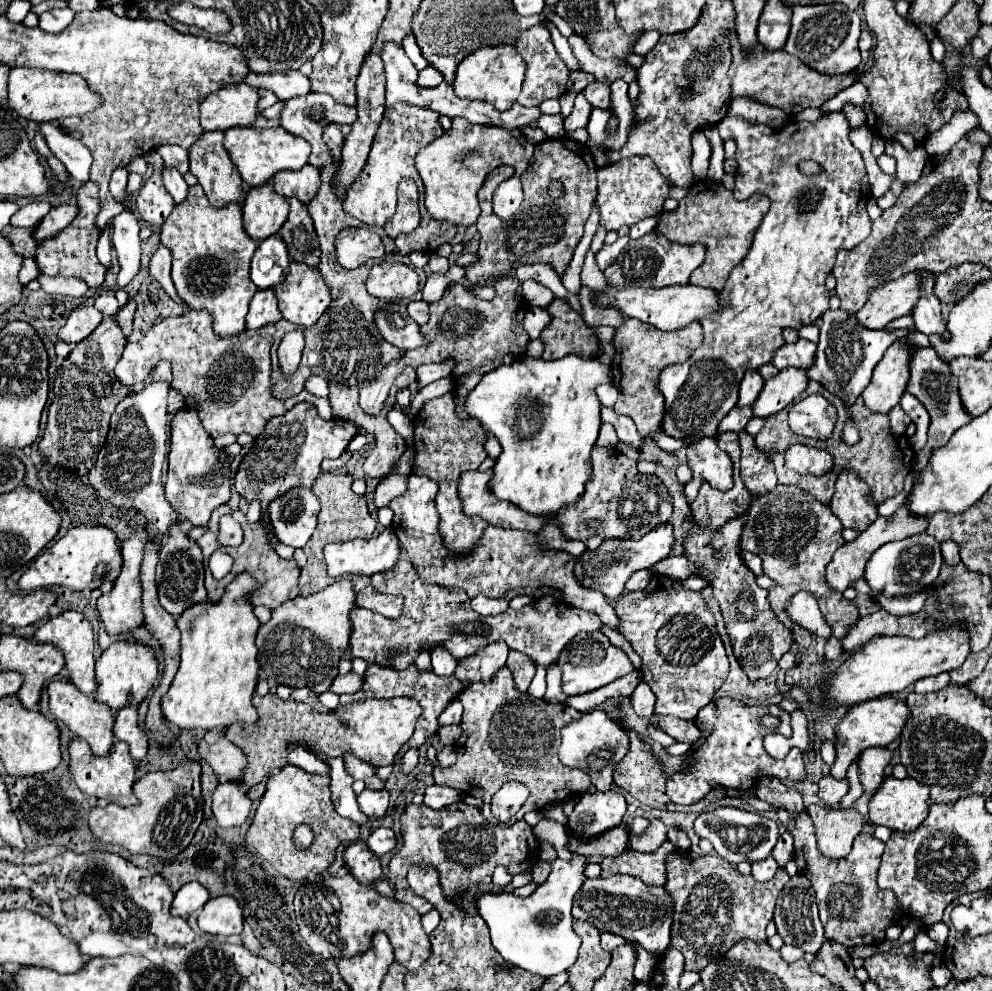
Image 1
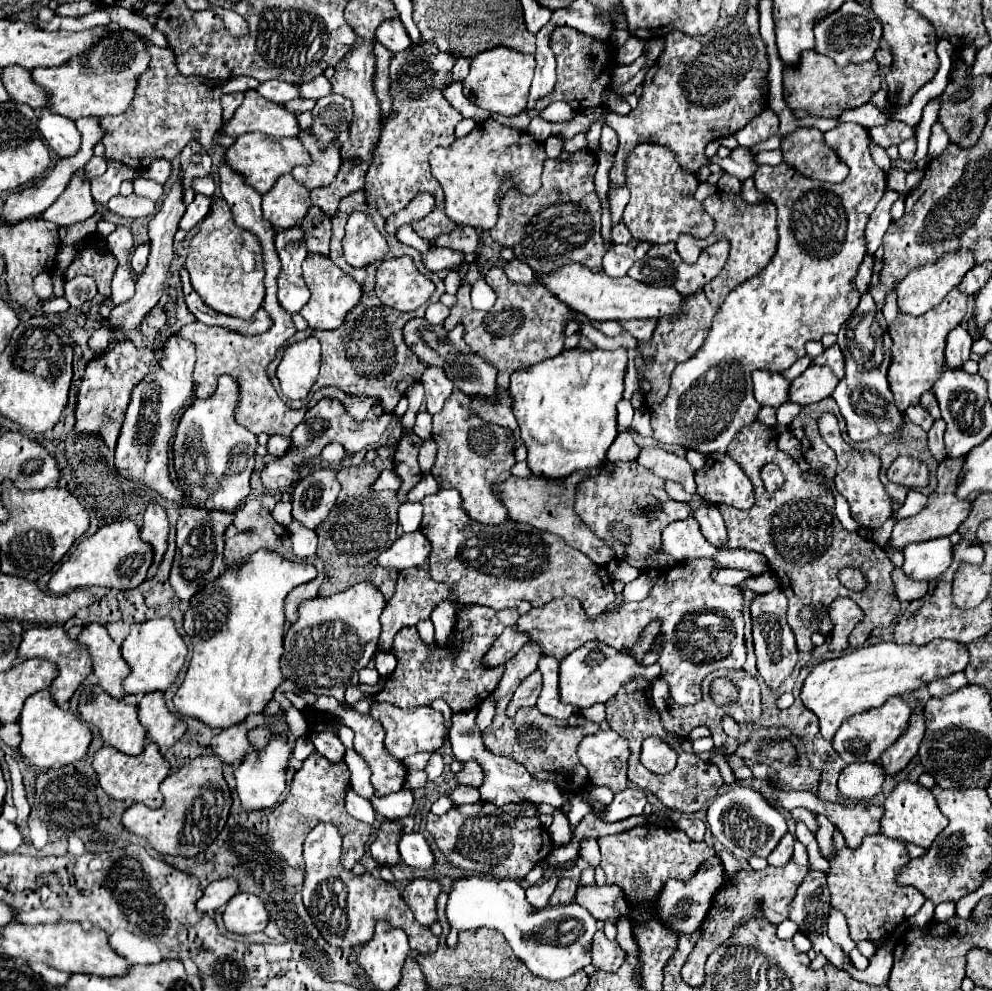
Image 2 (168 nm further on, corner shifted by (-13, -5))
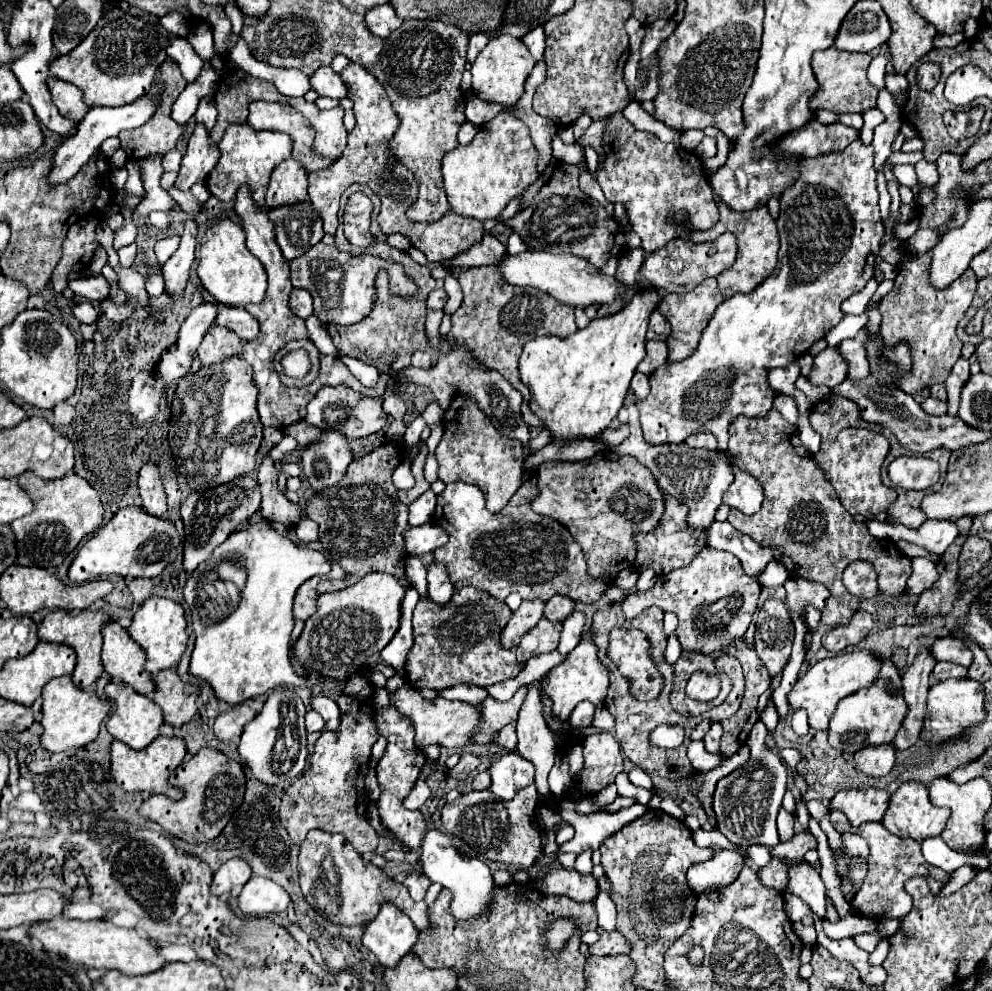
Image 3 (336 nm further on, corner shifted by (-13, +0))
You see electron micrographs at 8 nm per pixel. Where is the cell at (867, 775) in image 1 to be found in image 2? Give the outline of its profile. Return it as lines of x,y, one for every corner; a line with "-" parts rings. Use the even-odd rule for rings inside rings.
918,703
912,717
910,717
910,723
908,723
908,727
904,731
904,737
898,739
896,745
892,745
890,749
886,749
882,753
880,763
882,763
886,773
902,771
910,763
910,759
918,751
918,745
920,745
920,741
924,737
924,731
926,731
926,727
924,727
924,707

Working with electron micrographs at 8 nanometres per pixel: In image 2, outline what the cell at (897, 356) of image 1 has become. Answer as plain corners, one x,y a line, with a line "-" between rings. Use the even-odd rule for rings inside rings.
954,287
936,309
930,309
928,313
918,317
898,313
898,317
890,323
888,333
892,337
892,363
888,369
888,381
898,409
906,411
910,405
918,405
922,393
930,391
934,381
938,381
946,365
946,357
944,357
946,337
950,329
962,323
966,315
966,307
968,307
968,295
962,295
960,289

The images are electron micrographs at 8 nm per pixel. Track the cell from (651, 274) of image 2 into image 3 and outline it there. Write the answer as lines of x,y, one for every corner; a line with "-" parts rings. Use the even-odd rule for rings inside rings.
724,232
712,242
706,244
692,244
688,238
672,240
670,244
646,254
646,260
640,270
640,278
646,280
654,288
662,288
666,292
690,292
694,290
704,278
718,276
720,272
728,270
736,260
736,236

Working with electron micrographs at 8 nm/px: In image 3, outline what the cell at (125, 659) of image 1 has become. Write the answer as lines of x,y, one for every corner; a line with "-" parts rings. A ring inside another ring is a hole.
148,598
138,612
132,618
132,624
128,628
130,638
140,644
140,648
146,652
146,672
156,674
160,670
174,670
180,656
186,650
188,634
186,634
186,618
180,604
168,598

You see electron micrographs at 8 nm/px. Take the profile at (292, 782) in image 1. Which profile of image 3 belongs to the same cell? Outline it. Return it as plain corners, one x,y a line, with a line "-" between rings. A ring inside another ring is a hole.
374,664
362,668
346,682
344,690
338,696
338,706
342,710
342,722
338,732
322,732
322,736
314,744
314,754
310,756
310,768
304,770
300,778
286,790
280,804
280,822
286,828
288,836
302,844
308,830
320,828
330,832
342,832
358,854
374,852
378,844
378,836
368,822
368,794
364,790
364,776
368,772
370,750
378,740
378,732
374,732
374,724
370,724
372,708
372,692
374,686
370,682
370,670
380,670
384,674
396,674
392,666
-
356,698
360,702
356,702

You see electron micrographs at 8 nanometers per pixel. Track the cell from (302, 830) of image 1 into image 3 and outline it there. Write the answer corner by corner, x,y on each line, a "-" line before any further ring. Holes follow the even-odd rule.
310,830
302,842
298,856
300,870
300,888
308,904
328,922
340,926
364,926
372,922
378,914
378,908
384,902
398,906
414,922
418,932
428,930
428,914
424,902
414,902
404,884
394,882
384,870
364,864
362,856
354,852
348,840
342,834
330,834
324,830

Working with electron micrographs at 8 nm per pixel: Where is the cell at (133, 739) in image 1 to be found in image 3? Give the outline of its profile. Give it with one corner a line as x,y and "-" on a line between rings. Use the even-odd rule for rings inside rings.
174,670
154,674
156,690
152,694
154,704
158,704
164,712
164,724
172,728
180,728
190,722
196,714
196,696
198,688
192,684
184,684
-
196,694
196,696
194,696

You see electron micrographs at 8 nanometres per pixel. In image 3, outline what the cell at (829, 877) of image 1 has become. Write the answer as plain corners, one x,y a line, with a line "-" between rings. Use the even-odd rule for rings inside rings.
838,810
830,812
830,822
838,832
854,832
860,834
862,838
866,838
868,846
870,846
870,858
868,858
868,874
866,880
862,884
862,888
856,892
854,900
852,900
852,908
856,914
872,918
876,922
888,920
888,918
904,918
910,910
912,910
912,898
906,892
904,884
906,880
914,878
914,876
924,876
928,880
930,890
936,894
942,886
936,880
930,880
928,874
928,862
924,860
922,852
920,852
920,844
916,840
910,838
900,838
894,836
890,832
886,832
886,828
880,822
874,824
862,824
862,828
852,828
846,830
850,824
846,820
846,816

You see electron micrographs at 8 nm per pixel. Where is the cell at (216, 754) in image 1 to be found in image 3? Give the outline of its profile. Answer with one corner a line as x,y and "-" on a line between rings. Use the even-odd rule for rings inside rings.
248,704
234,706
228,712
222,712
214,722
214,734
220,742
238,742
244,726
256,716

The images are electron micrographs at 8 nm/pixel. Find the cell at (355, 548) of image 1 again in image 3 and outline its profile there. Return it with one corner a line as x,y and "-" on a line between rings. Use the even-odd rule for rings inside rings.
428,522
422,526
408,528
408,532
404,536
404,552
406,552
406,556
422,556
426,552
440,548
442,544
446,544
446,540
448,540
448,536
442,534
434,522

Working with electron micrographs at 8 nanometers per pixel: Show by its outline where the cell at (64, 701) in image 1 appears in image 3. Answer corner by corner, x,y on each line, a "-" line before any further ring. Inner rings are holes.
110,682
104,688
104,698
110,700
110,716
106,720
106,728
116,740
128,744
134,750
142,750
158,736
158,730
162,726
162,710
150,698
146,698
118,682

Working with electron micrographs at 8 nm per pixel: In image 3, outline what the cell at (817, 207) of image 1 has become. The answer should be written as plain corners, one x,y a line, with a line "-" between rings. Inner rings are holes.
856,138
844,152
838,152
838,156
822,156
816,160
816,166
798,166
800,168
800,176
794,184
790,184
782,196
780,196
780,216
778,216
778,234
780,234
780,252
778,252
778,266
776,270
752,292
748,294
734,294
732,298
726,298
714,312
714,316
710,318
708,326
702,332
700,344
696,348
696,352
676,364
664,364
660,366
652,376
650,376
650,394
646,400
638,400
636,406
640,410
640,424
642,424
642,432
646,442
650,444
664,444
664,442
684,442
690,434
694,432
712,432
718,440
718,450
724,452
728,447
730,422
734,420
734,416
746,414
746,416
764,416
770,408
772,408
772,400
774,400
774,390
770,390
770,386
766,384
764,372
766,368
776,368
776,366
788,366
790,362
794,362
796,358
800,358
816,340
824,338
826,332
830,328
834,328
842,318
844,312
840,312
840,304
850,298
852,294
860,292
866,282
872,278
874,274
874,260
878,256
878,242
884,234
884,224
880,218
880,210
878,210
878,192
876,192
876,168
874,168
874,146
872,144
862,144
860,138

